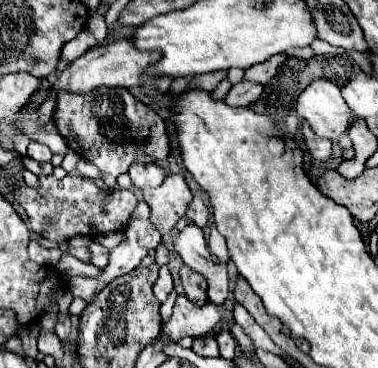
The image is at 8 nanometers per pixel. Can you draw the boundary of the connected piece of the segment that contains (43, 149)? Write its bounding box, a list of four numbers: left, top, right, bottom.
[27,141,53,163]

